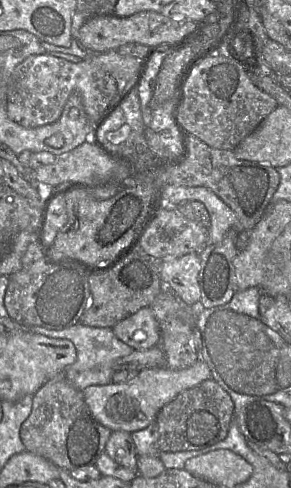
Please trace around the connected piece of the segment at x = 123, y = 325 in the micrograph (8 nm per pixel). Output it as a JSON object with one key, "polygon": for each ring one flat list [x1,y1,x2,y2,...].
{"polygon":[[150,306,121,320,112,329,119,340,134,350,152,348,162,340,162,325,155,318]]}

